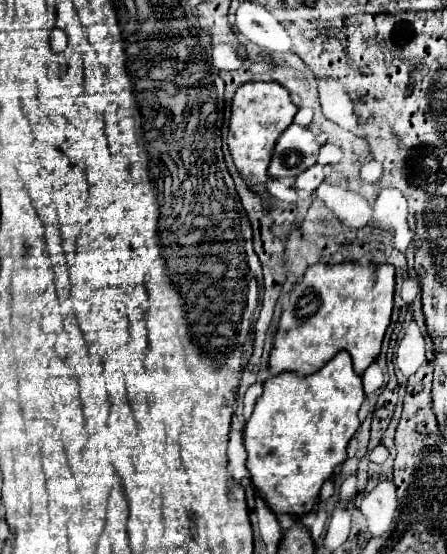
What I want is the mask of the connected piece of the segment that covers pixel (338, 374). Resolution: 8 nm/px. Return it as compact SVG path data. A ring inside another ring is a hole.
M337 352L321 370L301 376L293 372L281 372L271 376L263 386L263 396L257 400L251 418L245 424L245 448L247 448L247 470L253 486L261 492L267 506L273 512L305 514L313 508L321 484L333 474L333 468L341 464L347 454L347 442L359 428L357 412L361 408L365 394L361 376L353 370L349 352Z

